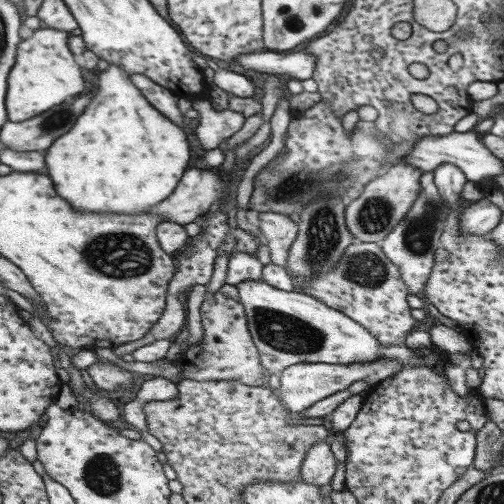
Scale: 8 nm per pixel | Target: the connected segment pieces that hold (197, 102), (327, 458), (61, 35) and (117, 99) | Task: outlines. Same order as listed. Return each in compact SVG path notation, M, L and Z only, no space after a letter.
M198 97L191 101L200 117L196 127L196 138L206 151L219 148L223 140L230 139L247 123L248 119L241 112L229 108L222 111L215 110L207 97Z
M330 442L315 443L305 457L305 464L301 465L301 478L305 482L317 483L319 486L330 484L335 476L337 463L338 460Z
M42 26L31 37L23 39L17 49L17 66L9 74L8 114L9 121L23 122L77 97L85 90L81 66L69 46L69 31Z
M110 64L100 73L97 85L99 93L93 102L79 116L77 126L69 134L61 136L47 152L49 176L57 182L63 198L69 198L79 210L91 212L119 213L134 216L159 206L174 194L181 178L191 162L191 144L187 132L161 114L131 80L131 73L125 72L119 64Z

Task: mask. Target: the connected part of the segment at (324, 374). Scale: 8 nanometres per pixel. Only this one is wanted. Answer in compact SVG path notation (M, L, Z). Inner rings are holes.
M377 360L377 362L361 362L361 364L340 364L331 365L322 362L304 362L287 367L280 372L280 387L276 390L279 398L283 400L287 410L291 412L303 412L315 402L333 396L341 390L347 390L353 382L363 380L366 382L367 389L376 383L395 374L401 369L401 362L395 360Z

